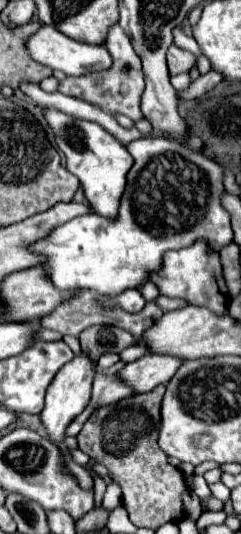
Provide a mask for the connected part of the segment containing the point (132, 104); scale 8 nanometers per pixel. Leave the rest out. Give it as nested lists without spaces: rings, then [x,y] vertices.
[[[119,24],[111,26],[107,32],[107,50],[113,54],[113,70],[103,70],[97,74],[85,74],[81,78],[63,78],[59,82],[59,92],[67,96],[75,96],[81,100],[87,100],[89,104],[101,106],[107,112],[119,112],[129,116],[131,120],[141,120],[143,114],[139,110],[141,94],[143,94],[143,72],[141,72],[141,60],[135,54],[129,36],[121,30]]]

